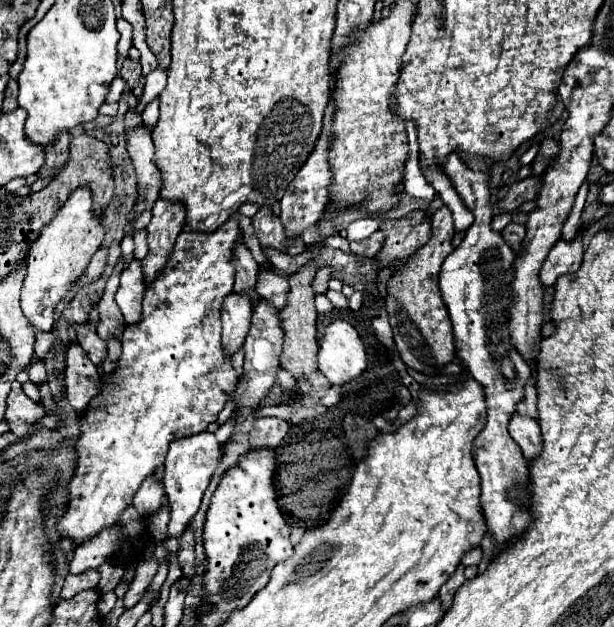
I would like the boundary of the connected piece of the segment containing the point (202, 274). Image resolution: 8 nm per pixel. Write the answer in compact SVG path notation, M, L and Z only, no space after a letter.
M235 218L227 220L219 230L211 232L211 234L201 234L201 232L193 232L193 230L185 230L179 234L177 238L177 244L173 248L173 254L167 262L167 268L159 274L159 278L145 290L145 296L143 296L143 320L139 324L131 324L125 328L125 338L123 338L123 356L119 360L119 368L113 372L113 374L103 374L103 380L101 380L101 394L91 400L91 406L87 408L87 412L79 418L79 428L81 428L81 438L77 442L77 454L79 454L79 460L77 460L77 470L75 470L75 476L73 480L69 482L69 492L71 492L71 502L67 506L67 512L63 514L61 522L57 524L57 530L63 534L63 536L69 536L71 540L75 542L85 542L89 538L93 538L95 534L99 534L103 528L107 526L113 526L121 512L131 504L135 492L139 490L141 482L151 476L159 464L165 462L165 456L167 456L167 450L169 450L169 444L179 436L191 436L191 434L199 434L203 430L207 430L209 424L213 424L217 420L217 414L223 410L227 398L229 398L229 392L235 388L235 370L231 366L231 362L227 362L225 354L223 354L223 346L221 346L221 306L223 306L223 298L227 294L233 292L233 284L235 284L235 268L231 264L233 260L233 248L239 244L239 234L241 234L241 228L239 228L239 222Z

